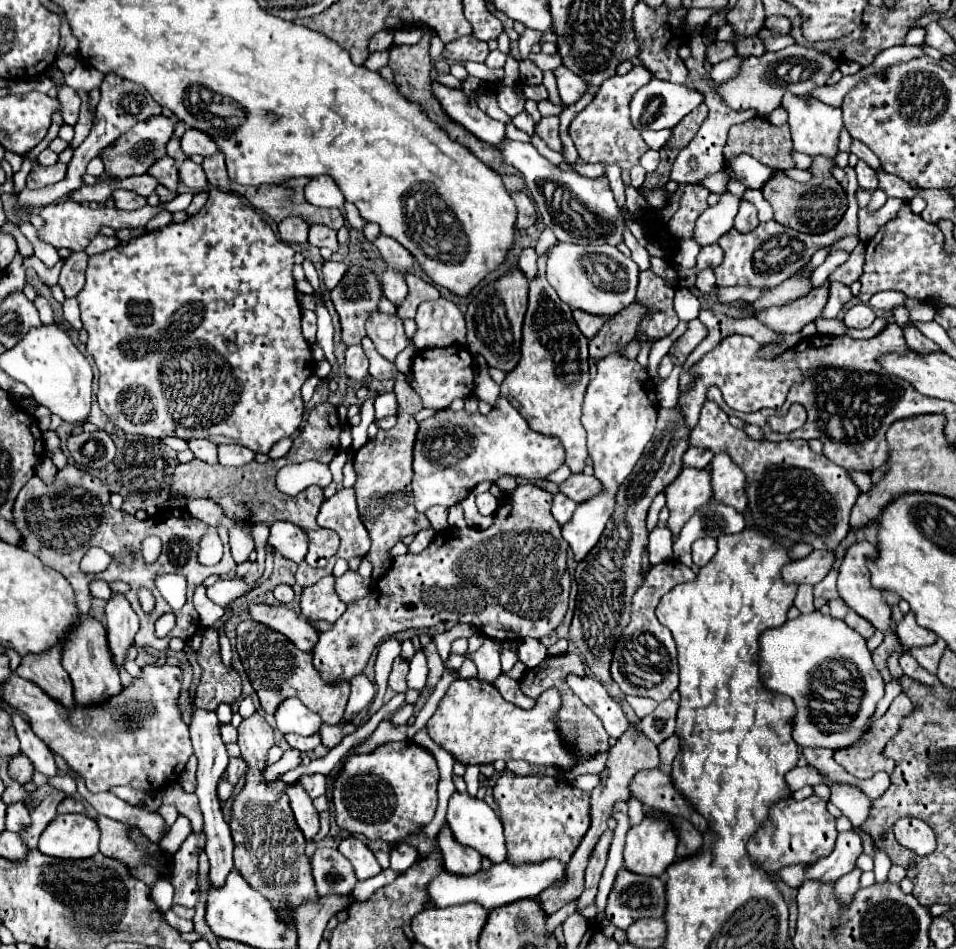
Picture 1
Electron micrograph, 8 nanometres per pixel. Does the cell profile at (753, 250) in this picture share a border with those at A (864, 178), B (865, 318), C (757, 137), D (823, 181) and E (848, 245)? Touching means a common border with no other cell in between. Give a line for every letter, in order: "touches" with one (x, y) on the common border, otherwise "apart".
A: touches (856, 178)
B: apart
C: apart
D: touches (819, 232)
E: touches (844, 237)

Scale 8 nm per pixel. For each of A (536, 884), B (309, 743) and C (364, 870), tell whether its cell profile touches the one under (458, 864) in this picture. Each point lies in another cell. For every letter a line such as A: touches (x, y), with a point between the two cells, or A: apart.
A: touches (461, 874)
B: apart
C: apart

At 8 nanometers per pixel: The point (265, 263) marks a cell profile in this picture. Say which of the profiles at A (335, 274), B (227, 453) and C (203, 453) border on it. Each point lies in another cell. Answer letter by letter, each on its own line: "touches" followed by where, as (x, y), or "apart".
A: apart
B: touches (239, 444)
C: touches (205, 439)

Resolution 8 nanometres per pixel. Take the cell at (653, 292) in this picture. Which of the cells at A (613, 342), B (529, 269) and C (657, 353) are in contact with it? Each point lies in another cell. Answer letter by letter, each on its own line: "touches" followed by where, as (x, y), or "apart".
A: touches (642, 315)
B: apart
C: touches (670, 333)

